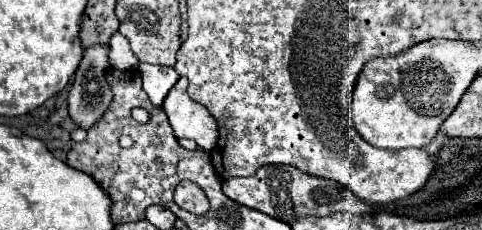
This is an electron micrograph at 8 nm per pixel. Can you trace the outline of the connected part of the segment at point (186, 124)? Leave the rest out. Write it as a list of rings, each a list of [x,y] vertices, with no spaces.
[[[180,77],[164,99],[164,111],[178,139],[192,139],[204,151],[212,151],[218,141],[218,123],[210,111],[188,97],[188,79]]]

